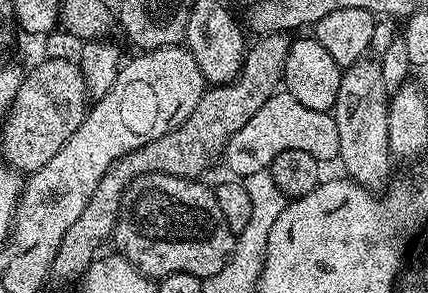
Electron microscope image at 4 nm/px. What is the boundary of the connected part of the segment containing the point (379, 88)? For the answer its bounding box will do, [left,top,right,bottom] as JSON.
[331,55,391,191]

